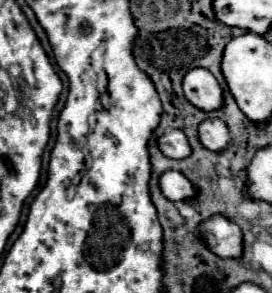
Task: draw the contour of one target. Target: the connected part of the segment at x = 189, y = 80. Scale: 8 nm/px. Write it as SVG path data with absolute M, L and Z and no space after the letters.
M192 69L184 77L186 99L202 111L220 109L220 91L220 83L208 69Z

